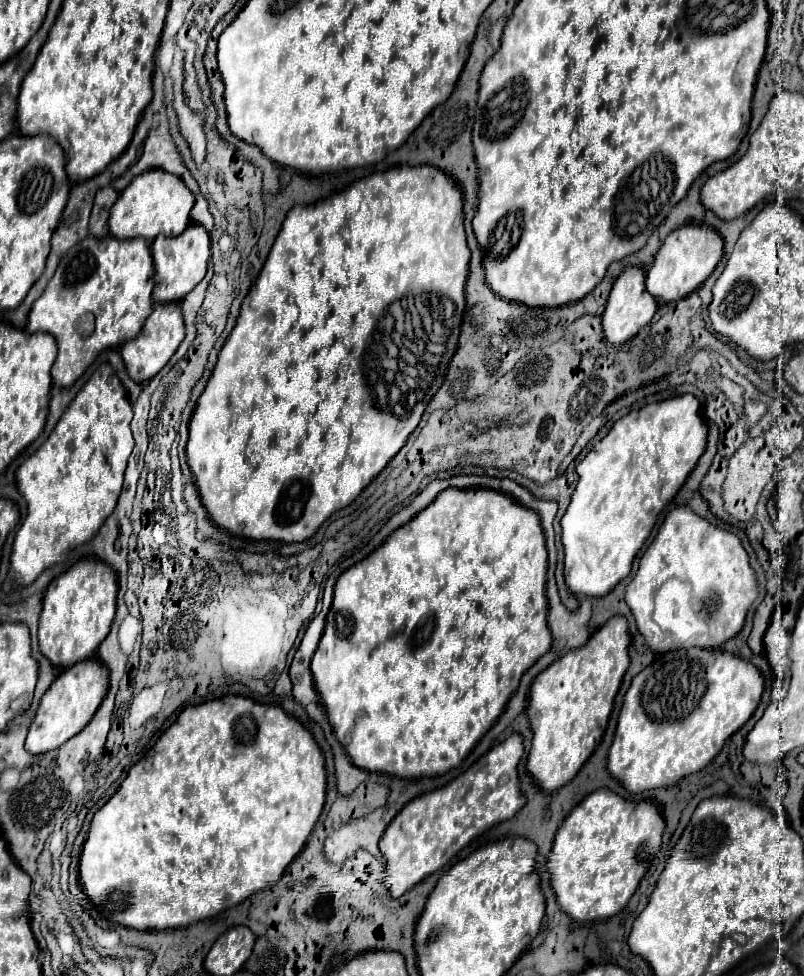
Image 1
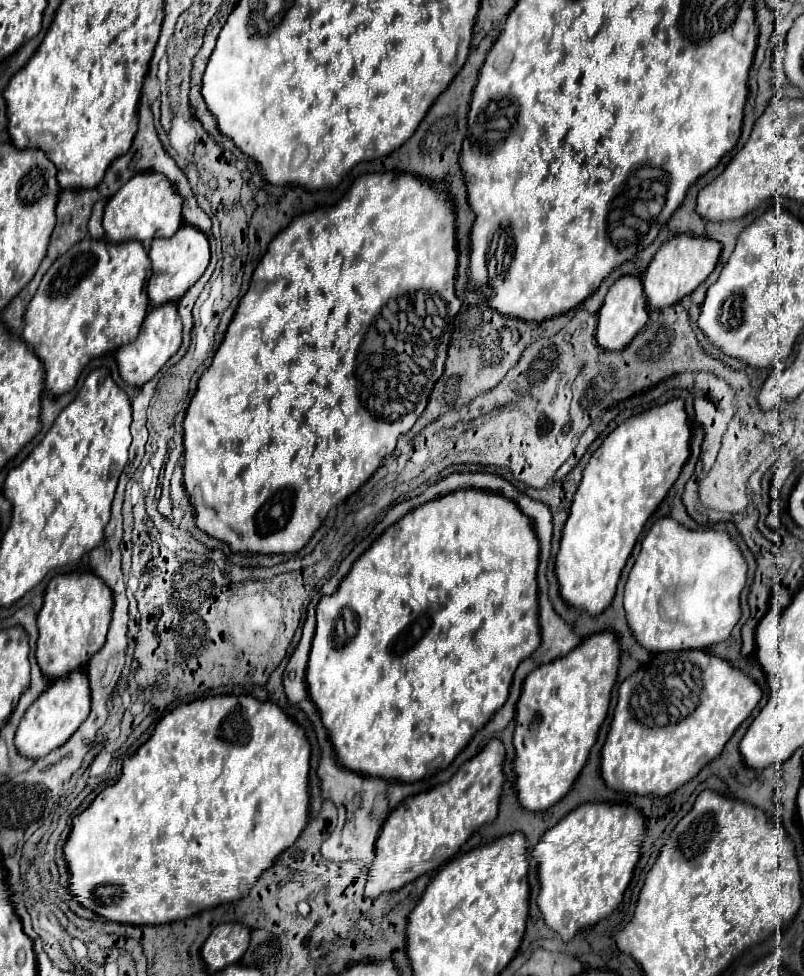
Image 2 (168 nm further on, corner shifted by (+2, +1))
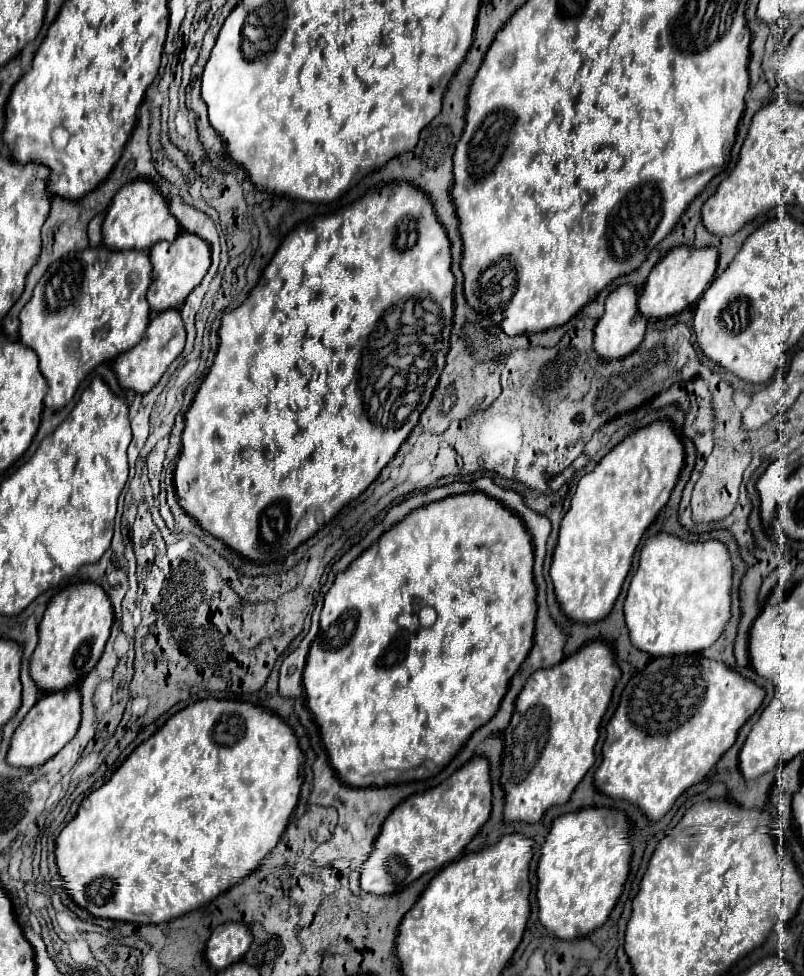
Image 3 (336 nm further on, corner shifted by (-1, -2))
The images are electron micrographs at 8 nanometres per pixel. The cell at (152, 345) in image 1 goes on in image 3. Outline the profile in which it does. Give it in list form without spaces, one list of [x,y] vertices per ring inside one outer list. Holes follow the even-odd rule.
[[[163,310],[163,312],[159,312],[149,322],[143,340],[135,348],[131,348],[131,350],[123,352],[121,356],[117,356],[113,368],[115,368],[119,384],[123,388],[129,388],[129,390],[135,390],[139,394],[145,394],[145,390],[151,390],[161,380],[161,376],[169,368],[169,364],[181,354],[183,344],[185,344],[185,328],[183,328],[179,310]]]

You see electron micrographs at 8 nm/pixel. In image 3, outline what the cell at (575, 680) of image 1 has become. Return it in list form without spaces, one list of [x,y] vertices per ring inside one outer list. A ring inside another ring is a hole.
[[[589,642],[557,666],[535,670],[527,678],[521,694],[517,696],[513,718],[505,728],[505,750],[501,760],[501,786],[505,790],[503,822],[539,822],[547,808],[569,800],[595,762],[593,748],[599,738],[599,724],[619,678],[621,672],[605,642]]]

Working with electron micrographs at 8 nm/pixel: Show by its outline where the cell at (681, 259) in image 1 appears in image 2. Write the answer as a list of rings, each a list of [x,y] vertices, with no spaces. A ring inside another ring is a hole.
[[[676,235],[672,237],[668,243],[664,243],[658,253],[654,255],[654,259],[650,261],[646,273],[644,273],[644,293],[650,305],[662,309],[662,307],[670,307],[676,301],[680,301],[682,297],[690,295],[716,267],[718,257],[720,257],[722,245],[714,239],[706,239],[706,237],[694,237],[694,235]]]

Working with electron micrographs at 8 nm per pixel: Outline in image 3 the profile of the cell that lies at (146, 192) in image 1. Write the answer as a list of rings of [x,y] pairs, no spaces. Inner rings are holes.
[[[133,180],[125,184],[113,198],[103,220],[103,244],[109,246],[109,250],[149,250],[161,240],[171,242],[179,232],[179,222],[169,212],[169,204],[149,180]]]

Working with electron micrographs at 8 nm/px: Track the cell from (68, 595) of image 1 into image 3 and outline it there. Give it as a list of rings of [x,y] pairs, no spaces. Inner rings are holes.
[[[95,582],[63,588],[51,598],[39,624],[39,644],[31,656],[31,678],[45,692],[79,686],[103,654],[113,624],[113,606],[105,590]]]

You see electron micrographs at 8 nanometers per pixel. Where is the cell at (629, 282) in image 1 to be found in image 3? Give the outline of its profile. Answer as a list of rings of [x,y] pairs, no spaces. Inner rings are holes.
[[[619,286],[613,290],[607,300],[605,300],[605,314],[599,318],[595,326],[595,340],[593,340],[593,350],[599,358],[605,360],[617,360],[625,358],[625,354],[631,354],[645,336],[645,326],[647,320],[637,314],[637,292],[633,286]]]

